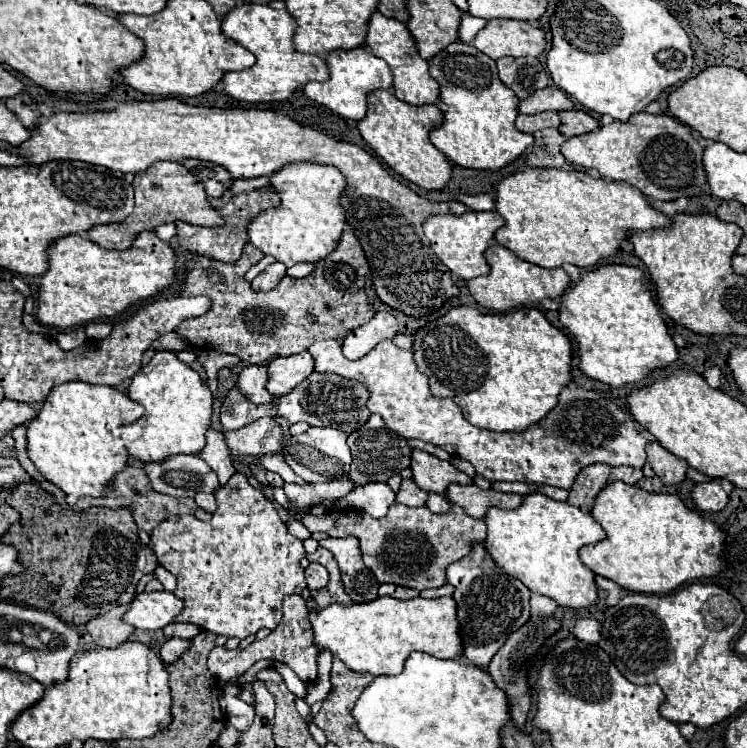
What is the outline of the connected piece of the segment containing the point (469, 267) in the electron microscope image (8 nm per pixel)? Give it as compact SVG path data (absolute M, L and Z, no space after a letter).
M466 211L462 215L432 215L424 221L424 235L430 239L434 255L460 279L474 279L488 273L484 251L494 239L494 231L504 225L504 219L496 211Z

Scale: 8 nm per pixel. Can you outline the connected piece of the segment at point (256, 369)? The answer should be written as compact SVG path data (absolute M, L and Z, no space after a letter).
M248 365L248 367L244 367L240 371L238 381L236 381L236 387L252 403L270 403L274 399L274 395L270 395L266 391L266 381L268 381L266 365Z

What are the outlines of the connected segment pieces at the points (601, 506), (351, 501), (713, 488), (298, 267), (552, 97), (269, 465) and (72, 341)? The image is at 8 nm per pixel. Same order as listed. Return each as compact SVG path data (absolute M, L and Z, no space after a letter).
M612 481L596 495L590 515L602 525L602 529L606 531L606 539L582 547L582 551L578 551L582 563L596 575L608 577L628 591L662 595L686 581L712 577L724 569L724 563L720 561L724 533L710 519L702 519L696 511L690 511L676 495L648 493L636 485Z
M368 483L362 487L354 487L346 497L338 499L336 503L324 503L326 507L332 507L334 511L346 511L346 509L358 509L362 513L368 513L372 517L384 517L386 511L395 501L395 493L386 483Z
M716 481L694 485L692 499L694 499L696 507L700 511L704 511L704 513L722 511L728 505L728 495L726 495L726 491Z
M296 263L290 267L288 275L290 277L306 277L310 271L314 271L314 267L316 267L316 263Z
M544 87L534 91L534 95L526 97L520 101L518 111L520 113L542 113L542 111L564 111L564 109L574 109L574 101L566 97L564 91L558 87Z
M259 456L258 460L267 470L278 473L286 483L298 483L299 485L306 484L306 482L298 477L287 465L283 456Z
M79 326L73 331L59 333L56 337L58 345L65 351L79 347L88 340L84 327Z

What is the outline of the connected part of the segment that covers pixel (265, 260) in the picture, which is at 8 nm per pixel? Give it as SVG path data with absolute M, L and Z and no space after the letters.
M265 256L263 257L257 264L251 267L251 269L246 273L245 279L251 282L258 273L263 271L267 266L274 263L276 259L272 256Z

